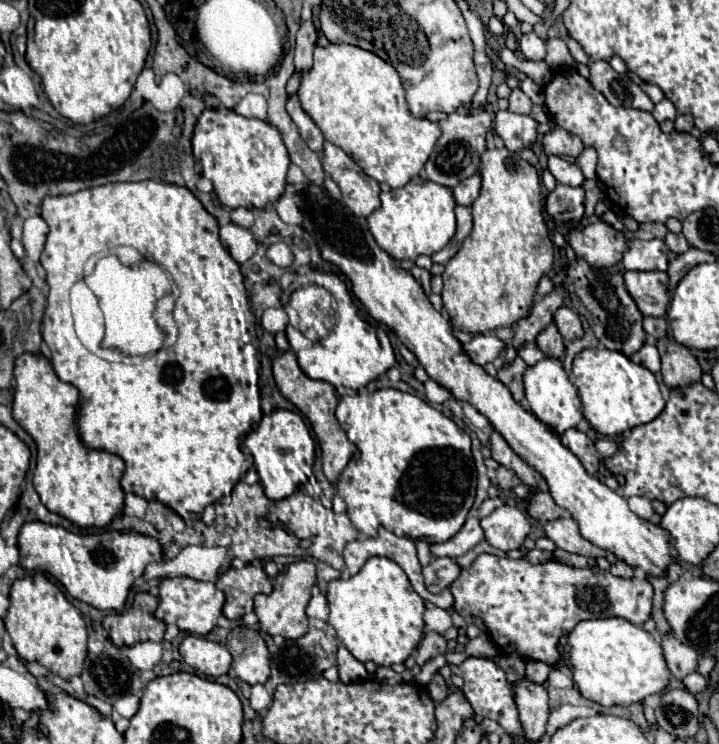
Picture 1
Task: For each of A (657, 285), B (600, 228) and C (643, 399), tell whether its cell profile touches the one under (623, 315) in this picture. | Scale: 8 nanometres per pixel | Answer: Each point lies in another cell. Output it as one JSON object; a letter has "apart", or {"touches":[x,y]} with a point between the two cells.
{"A":{"touches":[630,295]},"B":{"touches":[597,267]},"C":{"touches":[615,350]}}

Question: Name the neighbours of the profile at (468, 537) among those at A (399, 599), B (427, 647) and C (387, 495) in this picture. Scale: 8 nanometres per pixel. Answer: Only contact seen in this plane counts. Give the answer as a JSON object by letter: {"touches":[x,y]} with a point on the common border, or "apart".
{"A":"apart","B":"apart","C":{"touches":[452,536]}}

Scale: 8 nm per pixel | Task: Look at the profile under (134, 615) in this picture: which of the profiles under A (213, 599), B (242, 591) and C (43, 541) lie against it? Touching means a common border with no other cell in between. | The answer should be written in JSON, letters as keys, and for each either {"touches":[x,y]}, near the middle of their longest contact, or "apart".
{"A":{"touches":[156,608]},"B":"apart","C":{"touches":[115,612]}}

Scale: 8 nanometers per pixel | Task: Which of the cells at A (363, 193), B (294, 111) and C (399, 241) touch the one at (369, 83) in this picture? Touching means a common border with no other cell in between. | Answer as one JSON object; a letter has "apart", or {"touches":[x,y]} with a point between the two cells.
{"A":{"touches":[354,160]},"B":{"touches":[310,117]},"C":{"touches":[405,184]}}

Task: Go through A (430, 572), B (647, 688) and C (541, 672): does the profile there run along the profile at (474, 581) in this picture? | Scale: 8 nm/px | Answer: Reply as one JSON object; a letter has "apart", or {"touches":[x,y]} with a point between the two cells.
{"A":{"touches":[456,578]},"B":{"touches":[602,618]},"C":{"touches":[540,661]}}

